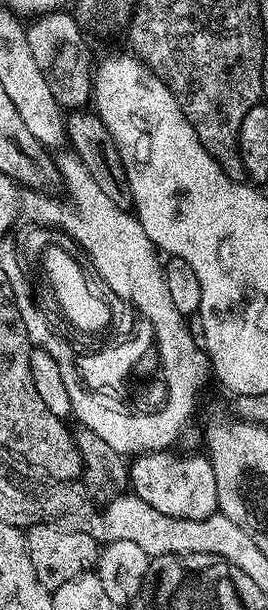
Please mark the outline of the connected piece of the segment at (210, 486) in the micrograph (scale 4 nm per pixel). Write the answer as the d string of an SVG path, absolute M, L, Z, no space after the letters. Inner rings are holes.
M170 449L152 450L150 454L138 455L129 466L130 489L149 508L157 508L157 512L165 512L165 516L177 516L181 520L205 520L217 513L217 476L213 476L211 459L199 454L187 454L182 458L179 454L171 454Z

